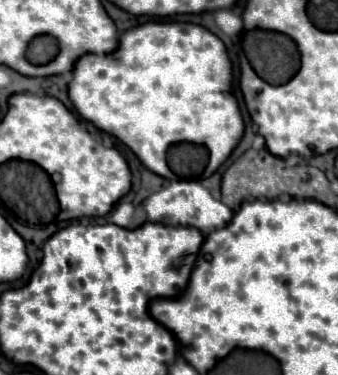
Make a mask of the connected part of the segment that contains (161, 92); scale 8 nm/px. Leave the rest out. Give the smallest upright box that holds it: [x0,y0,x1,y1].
[67,21,243,181]

